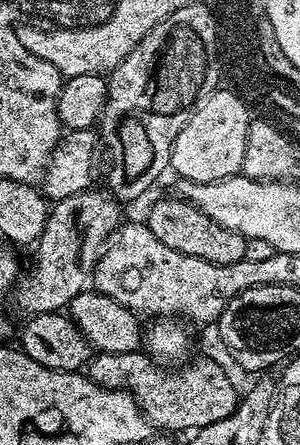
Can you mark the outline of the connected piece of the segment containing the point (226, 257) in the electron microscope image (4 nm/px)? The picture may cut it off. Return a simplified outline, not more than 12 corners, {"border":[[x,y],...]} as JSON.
{"border":[[180,196],[147,225],[175,252],[211,264],[245,258],[247,240]]}

